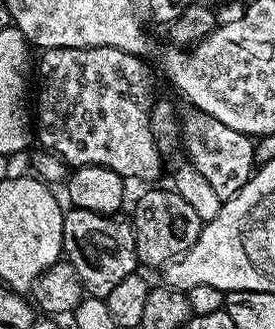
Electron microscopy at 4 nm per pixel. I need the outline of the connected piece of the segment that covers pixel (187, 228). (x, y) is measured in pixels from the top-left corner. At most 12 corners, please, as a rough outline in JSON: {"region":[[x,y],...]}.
{"region":[[172,188],[133,206],[137,261],[163,268],[199,240],[202,220]]}

